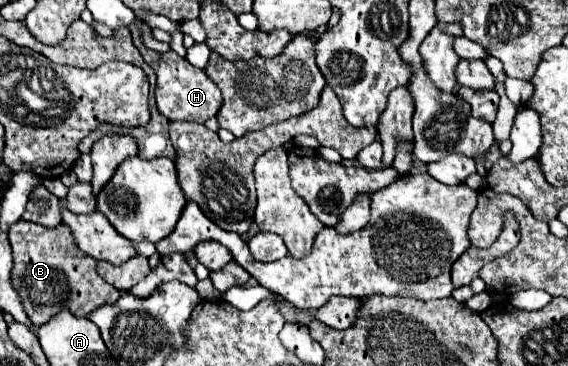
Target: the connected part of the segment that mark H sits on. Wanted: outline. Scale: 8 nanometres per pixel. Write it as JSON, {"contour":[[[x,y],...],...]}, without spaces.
{"contour":[[[132,29],[132,39],[138,51],[142,53],[144,61],[156,71],[158,85],[156,85],[156,107],[168,121],[194,121],[194,123],[206,123],[206,119],[214,117],[222,105],[222,93],[220,89],[206,77],[204,71],[192,67],[186,59],[176,55],[174,51],[168,53],[156,53],[140,41],[140,29]]]}

